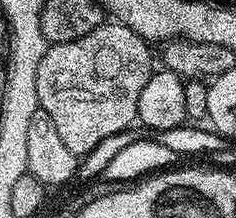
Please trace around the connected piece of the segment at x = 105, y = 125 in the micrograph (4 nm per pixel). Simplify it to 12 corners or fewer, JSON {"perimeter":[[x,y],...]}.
{"perimeter":[[103,22],[38,62],[39,111],[85,156],[137,123],[149,41]]}

